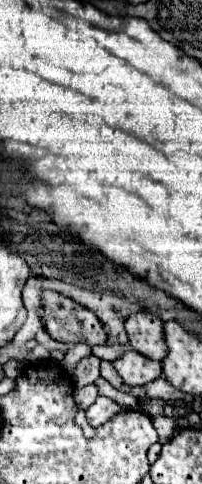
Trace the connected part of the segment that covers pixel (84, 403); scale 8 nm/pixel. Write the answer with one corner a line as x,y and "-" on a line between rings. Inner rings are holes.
87,385
87,387
79,387
79,389
75,389
73,392
73,397
76,405
79,405
82,410
86,410
93,401
95,401
95,397
99,395
99,391
97,391
97,385

